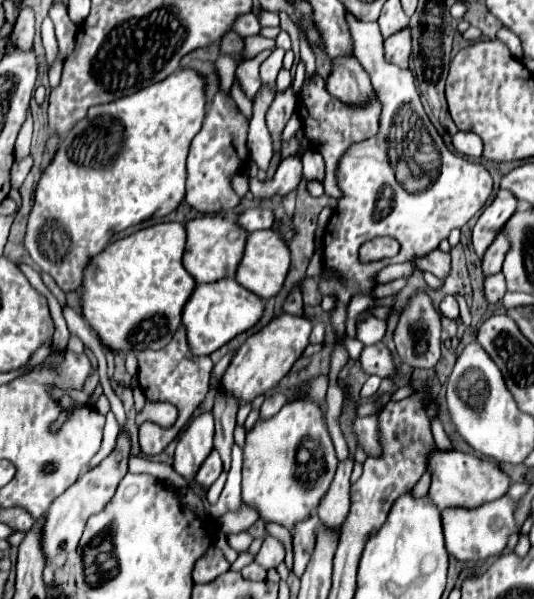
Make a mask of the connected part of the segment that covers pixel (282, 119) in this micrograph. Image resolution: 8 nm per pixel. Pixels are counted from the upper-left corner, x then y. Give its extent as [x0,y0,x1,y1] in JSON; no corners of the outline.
[267,87,295,153]

